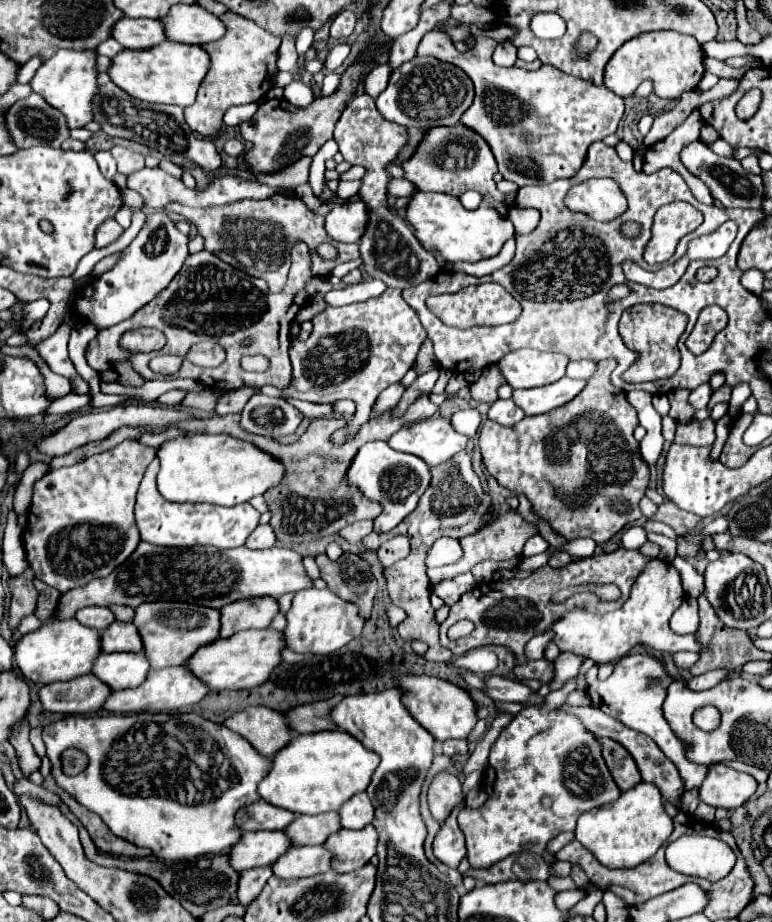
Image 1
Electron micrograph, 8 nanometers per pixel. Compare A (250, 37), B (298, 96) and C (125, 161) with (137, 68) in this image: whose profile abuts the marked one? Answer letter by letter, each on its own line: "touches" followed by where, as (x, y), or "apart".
A: touches (202, 78)
B: apart
C: apart

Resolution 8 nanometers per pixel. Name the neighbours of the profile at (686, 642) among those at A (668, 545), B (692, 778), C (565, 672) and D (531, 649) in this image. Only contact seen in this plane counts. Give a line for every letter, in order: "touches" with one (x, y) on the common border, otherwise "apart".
A: touches (664, 560)
B: touches (623, 655)
C: touches (573, 652)
D: touches (552, 636)

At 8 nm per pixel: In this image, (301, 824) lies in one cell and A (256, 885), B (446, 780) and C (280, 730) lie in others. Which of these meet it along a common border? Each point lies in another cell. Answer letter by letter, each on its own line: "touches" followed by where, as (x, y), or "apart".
A: apart
B: apart
C: apart

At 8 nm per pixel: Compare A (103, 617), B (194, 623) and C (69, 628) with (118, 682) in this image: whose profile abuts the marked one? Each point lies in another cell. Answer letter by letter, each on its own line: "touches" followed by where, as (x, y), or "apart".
A: apart
B: touches (146, 658)
C: touches (93, 661)

